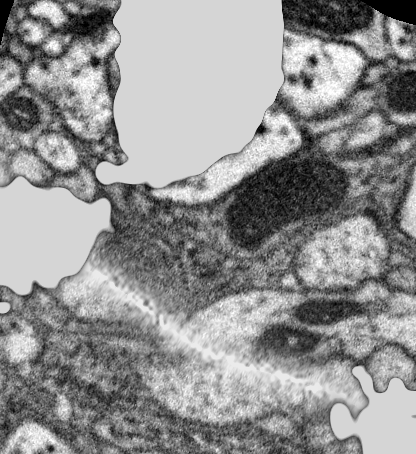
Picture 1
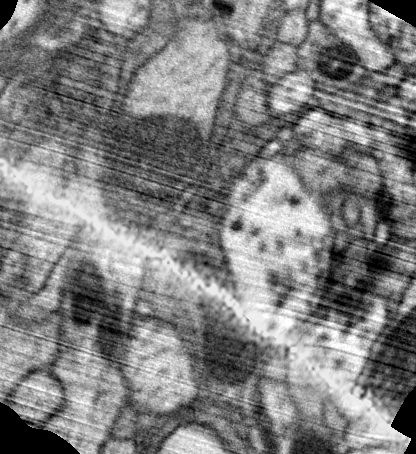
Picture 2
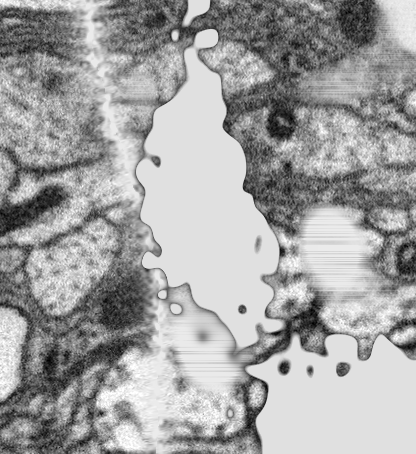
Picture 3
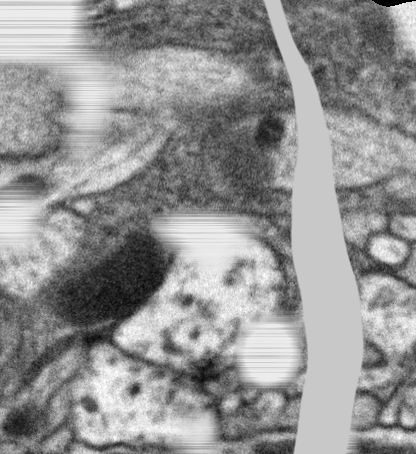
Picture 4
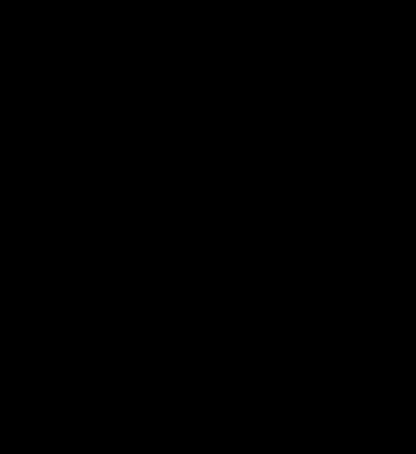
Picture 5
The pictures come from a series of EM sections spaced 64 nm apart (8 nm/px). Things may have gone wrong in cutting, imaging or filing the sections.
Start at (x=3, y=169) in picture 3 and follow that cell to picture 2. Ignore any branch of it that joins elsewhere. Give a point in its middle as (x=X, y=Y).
(x=39, y=396)

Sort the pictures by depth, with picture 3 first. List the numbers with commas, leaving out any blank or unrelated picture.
3, 4, 1, 2

